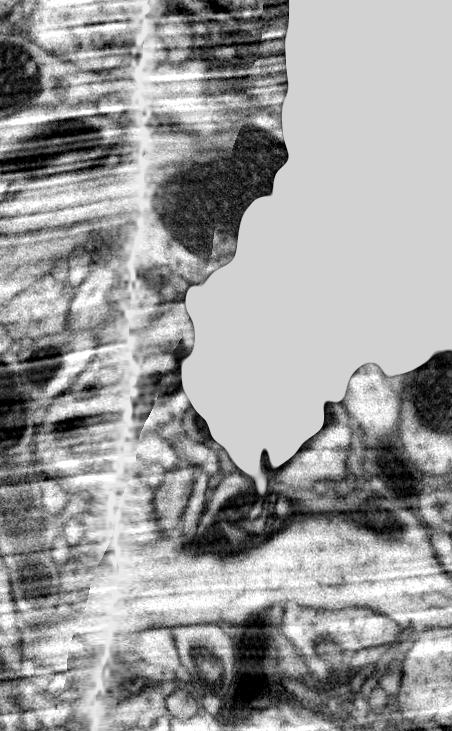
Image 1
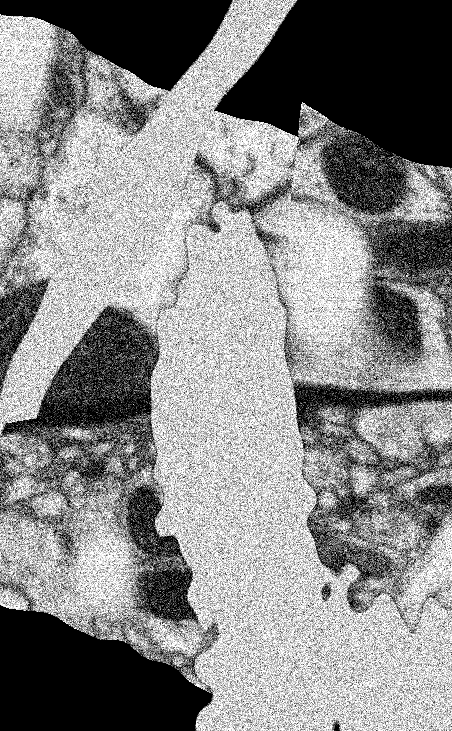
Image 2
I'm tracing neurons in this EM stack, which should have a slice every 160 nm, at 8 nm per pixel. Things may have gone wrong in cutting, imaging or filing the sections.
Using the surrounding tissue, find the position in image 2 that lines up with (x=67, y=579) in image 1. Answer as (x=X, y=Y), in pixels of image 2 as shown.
(x=402, y=537)

